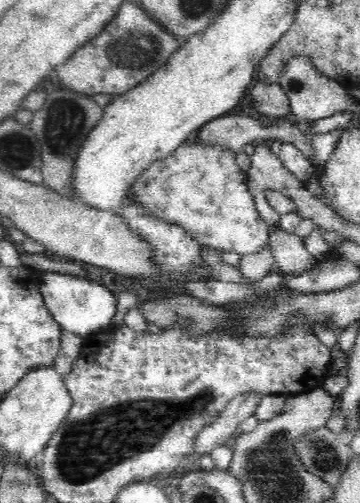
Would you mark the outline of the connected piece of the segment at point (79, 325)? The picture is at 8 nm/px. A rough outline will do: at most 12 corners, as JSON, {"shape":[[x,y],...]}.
{"shape":[[44,272],[52,319],[80,338],[107,328],[118,297],[100,282]]}

